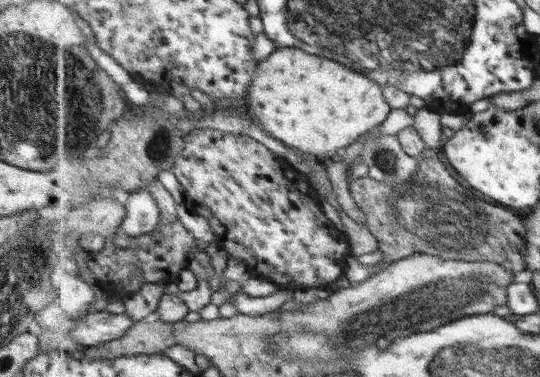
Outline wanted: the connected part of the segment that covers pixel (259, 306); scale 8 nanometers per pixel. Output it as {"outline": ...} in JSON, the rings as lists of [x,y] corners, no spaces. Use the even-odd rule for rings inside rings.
{"outline":[[[279,291],[273,296],[265,298],[255,298],[249,296],[246,292],[239,292],[229,298],[233,301],[239,312],[243,314],[250,314],[251,316],[259,316],[260,314],[267,314],[281,308],[283,304],[287,304],[289,300],[295,300],[295,291]]]}

